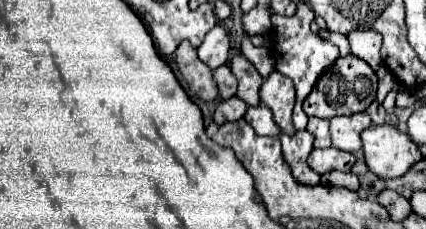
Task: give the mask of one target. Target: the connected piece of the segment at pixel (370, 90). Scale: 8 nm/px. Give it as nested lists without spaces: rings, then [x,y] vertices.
[[[347,55],[347,57],[339,57],[329,69],[325,69],[325,73],[319,77],[317,85],[313,87],[313,91],[303,101],[303,111],[309,117],[319,117],[319,119],[353,115],[353,113],[365,111],[375,101],[375,95],[377,95],[375,71],[363,59]]]

